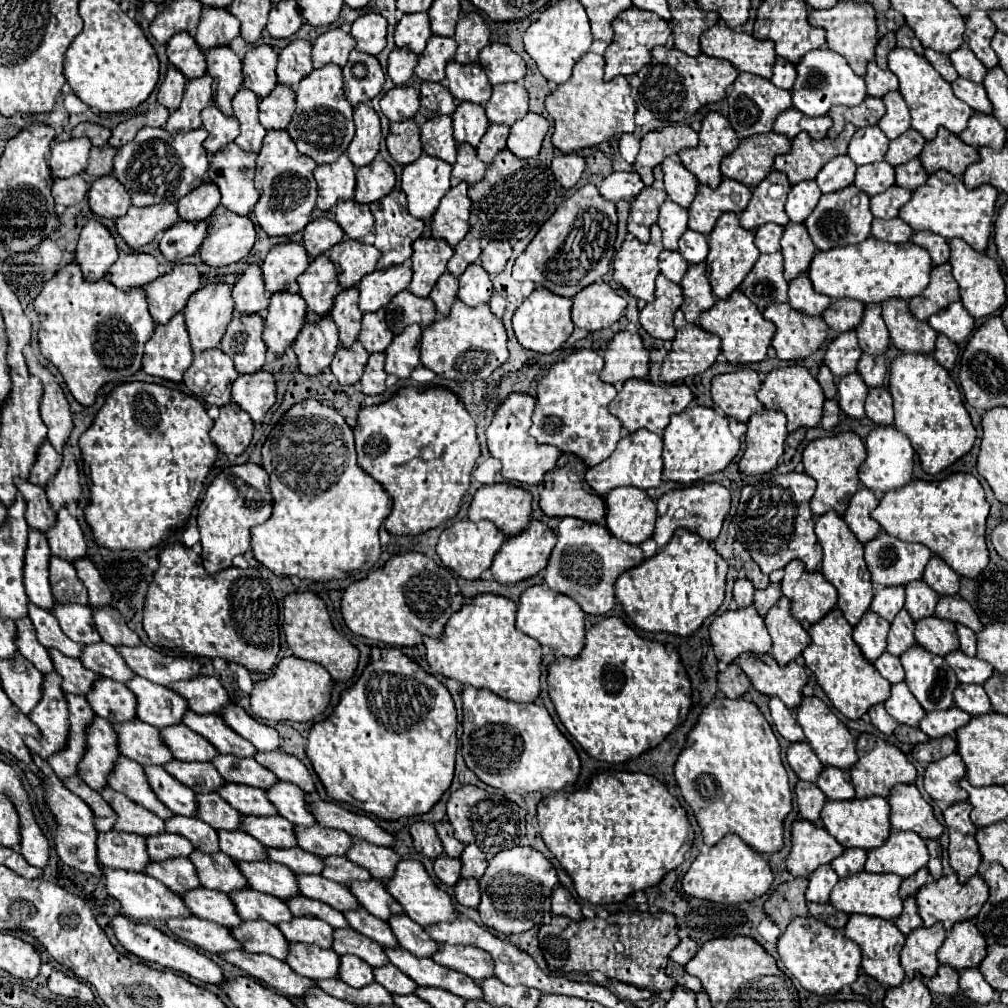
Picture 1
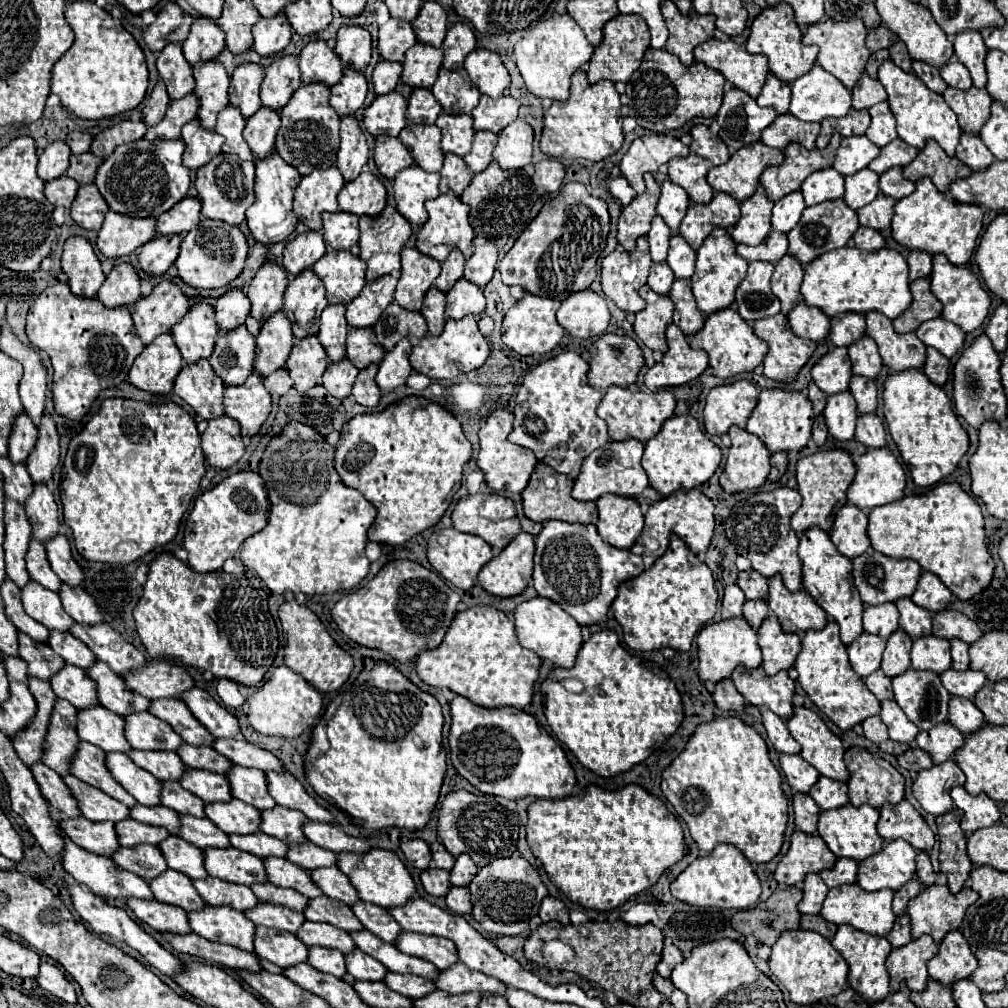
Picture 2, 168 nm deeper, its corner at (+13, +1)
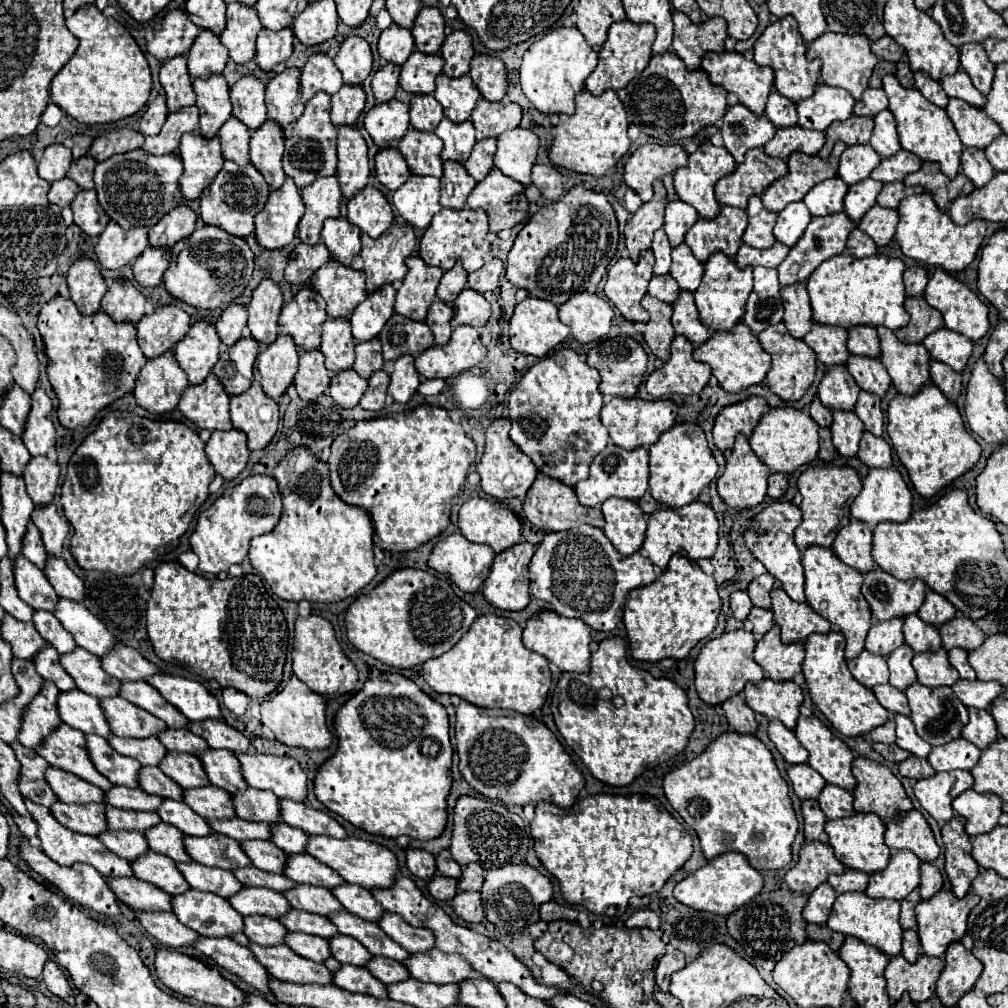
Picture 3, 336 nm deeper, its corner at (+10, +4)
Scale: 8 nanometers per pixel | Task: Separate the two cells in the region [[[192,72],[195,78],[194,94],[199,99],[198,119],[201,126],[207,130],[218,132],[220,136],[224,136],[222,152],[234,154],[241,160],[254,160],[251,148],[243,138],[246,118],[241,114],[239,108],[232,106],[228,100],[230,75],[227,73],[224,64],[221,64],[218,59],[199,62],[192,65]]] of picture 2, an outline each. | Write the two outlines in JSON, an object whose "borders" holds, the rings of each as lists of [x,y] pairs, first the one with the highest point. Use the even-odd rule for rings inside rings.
{"borders":[[[[218,59],[192,65],[194,94],[199,99],[198,119],[201,126],[214,131],[219,111],[226,108],[230,75]]],[[[229,103],[226,108],[219,111],[214,131],[218,132],[220,136],[224,136],[222,152],[234,154],[241,160],[251,161],[254,160],[251,148],[243,138],[245,126],[246,118],[237,106],[232,106]]]]}

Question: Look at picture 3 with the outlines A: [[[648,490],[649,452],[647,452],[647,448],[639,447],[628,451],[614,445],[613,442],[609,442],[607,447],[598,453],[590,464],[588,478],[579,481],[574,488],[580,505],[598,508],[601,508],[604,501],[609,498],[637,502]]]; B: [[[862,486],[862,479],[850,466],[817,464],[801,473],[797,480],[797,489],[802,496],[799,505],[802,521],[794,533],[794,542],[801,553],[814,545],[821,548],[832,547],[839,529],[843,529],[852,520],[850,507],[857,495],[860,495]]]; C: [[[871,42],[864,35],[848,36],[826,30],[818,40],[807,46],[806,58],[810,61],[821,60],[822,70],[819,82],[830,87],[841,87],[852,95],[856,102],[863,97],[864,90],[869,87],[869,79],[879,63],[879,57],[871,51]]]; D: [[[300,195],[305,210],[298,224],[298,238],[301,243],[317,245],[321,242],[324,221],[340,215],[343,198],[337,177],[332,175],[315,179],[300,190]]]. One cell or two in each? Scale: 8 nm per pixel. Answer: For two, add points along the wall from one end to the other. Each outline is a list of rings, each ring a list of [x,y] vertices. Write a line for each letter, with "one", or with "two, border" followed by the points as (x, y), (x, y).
A: one
B: one
C: one
D: one

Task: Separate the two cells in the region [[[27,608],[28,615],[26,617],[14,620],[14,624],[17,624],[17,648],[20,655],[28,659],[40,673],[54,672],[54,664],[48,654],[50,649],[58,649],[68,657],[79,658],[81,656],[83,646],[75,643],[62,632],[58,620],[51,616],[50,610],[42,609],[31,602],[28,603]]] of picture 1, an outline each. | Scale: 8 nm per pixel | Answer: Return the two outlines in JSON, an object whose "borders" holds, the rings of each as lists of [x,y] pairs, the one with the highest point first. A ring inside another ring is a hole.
{"borders":[[[[31,602],[28,603],[27,608],[27,616],[31,620],[31,625],[34,625],[36,639],[43,647],[47,650],[58,649],[68,657],[81,656],[83,646],[75,643],[62,632],[58,620],[51,616],[50,610],[42,609]]],[[[28,616],[22,617],[21,620],[14,620],[14,624],[17,624],[16,642],[20,655],[28,659],[40,673],[54,672],[54,664],[48,650],[36,639],[34,625],[31,625]]]]}

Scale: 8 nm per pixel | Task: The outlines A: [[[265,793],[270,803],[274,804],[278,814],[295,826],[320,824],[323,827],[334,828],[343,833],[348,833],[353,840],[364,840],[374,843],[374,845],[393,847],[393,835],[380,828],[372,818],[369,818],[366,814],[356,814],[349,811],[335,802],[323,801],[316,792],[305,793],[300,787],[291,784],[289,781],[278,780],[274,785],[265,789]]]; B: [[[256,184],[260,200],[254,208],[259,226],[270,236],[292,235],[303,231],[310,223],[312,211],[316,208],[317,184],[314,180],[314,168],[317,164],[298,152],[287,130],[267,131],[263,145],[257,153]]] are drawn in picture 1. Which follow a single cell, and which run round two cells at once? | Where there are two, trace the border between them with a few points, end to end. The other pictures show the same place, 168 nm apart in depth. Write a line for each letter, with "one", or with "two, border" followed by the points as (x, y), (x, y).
A: two, border (305, 793), (305, 803), (317, 823)
B: one

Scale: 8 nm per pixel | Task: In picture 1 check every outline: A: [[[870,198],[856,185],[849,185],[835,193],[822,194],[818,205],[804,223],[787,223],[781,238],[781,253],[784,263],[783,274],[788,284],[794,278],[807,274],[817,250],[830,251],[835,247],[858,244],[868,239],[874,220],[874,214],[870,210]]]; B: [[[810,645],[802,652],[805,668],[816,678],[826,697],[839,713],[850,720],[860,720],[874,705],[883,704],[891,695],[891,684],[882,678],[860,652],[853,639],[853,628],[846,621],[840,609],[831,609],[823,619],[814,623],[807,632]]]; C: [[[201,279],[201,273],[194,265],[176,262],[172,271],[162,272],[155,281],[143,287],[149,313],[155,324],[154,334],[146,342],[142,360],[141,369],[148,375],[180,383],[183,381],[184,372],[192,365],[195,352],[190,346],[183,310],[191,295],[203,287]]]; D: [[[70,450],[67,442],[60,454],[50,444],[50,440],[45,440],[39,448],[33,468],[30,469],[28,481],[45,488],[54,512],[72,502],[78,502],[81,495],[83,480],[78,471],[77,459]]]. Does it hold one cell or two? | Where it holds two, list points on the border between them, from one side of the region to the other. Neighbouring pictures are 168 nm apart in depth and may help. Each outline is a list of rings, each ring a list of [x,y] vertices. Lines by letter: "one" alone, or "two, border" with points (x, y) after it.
A: two, border (803, 223), (810, 242), (817, 249)
B: one
C: two, border (182, 312), (178, 312), (164, 324), (155, 325)
D: two, border (61, 453), (59, 466), (45, 487)

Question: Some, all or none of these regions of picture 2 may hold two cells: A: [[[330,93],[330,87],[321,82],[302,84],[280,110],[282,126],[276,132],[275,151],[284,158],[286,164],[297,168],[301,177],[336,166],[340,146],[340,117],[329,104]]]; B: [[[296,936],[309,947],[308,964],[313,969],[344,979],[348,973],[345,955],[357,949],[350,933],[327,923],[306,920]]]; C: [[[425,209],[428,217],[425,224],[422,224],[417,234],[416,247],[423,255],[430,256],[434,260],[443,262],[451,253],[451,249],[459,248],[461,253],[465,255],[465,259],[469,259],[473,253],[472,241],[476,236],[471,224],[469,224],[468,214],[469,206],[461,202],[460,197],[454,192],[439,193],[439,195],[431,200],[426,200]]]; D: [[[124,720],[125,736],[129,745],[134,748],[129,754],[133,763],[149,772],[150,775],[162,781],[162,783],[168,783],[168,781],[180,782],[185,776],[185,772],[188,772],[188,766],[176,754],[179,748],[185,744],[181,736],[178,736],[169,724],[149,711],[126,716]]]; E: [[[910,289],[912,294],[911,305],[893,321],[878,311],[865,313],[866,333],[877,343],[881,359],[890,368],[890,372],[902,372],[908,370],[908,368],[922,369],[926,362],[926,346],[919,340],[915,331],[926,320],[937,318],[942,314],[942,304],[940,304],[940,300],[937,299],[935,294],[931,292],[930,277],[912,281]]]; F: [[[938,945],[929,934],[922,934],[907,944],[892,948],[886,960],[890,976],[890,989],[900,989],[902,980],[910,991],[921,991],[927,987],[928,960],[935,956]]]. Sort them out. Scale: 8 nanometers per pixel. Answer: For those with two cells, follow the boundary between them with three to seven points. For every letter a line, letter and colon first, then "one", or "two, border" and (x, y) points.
A: one
B: two, border (309, 947), (331, 947), (344, 955)
C: one
D: two, border (134, 749), (155, 750), (176, 752)
E: two, border (892, 321), (891, 325), (897, 332), (914, 332)
F: one

